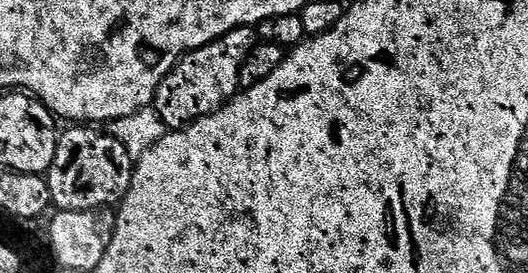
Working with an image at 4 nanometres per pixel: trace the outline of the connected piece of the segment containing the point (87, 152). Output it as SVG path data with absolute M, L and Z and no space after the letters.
M75 124L64 129L59 135L57 152L53 164L45 175L49 184L51 201L56 211L60 210L101 210L118 207L129 192L133 159L110 132L99 128L88 128Z

